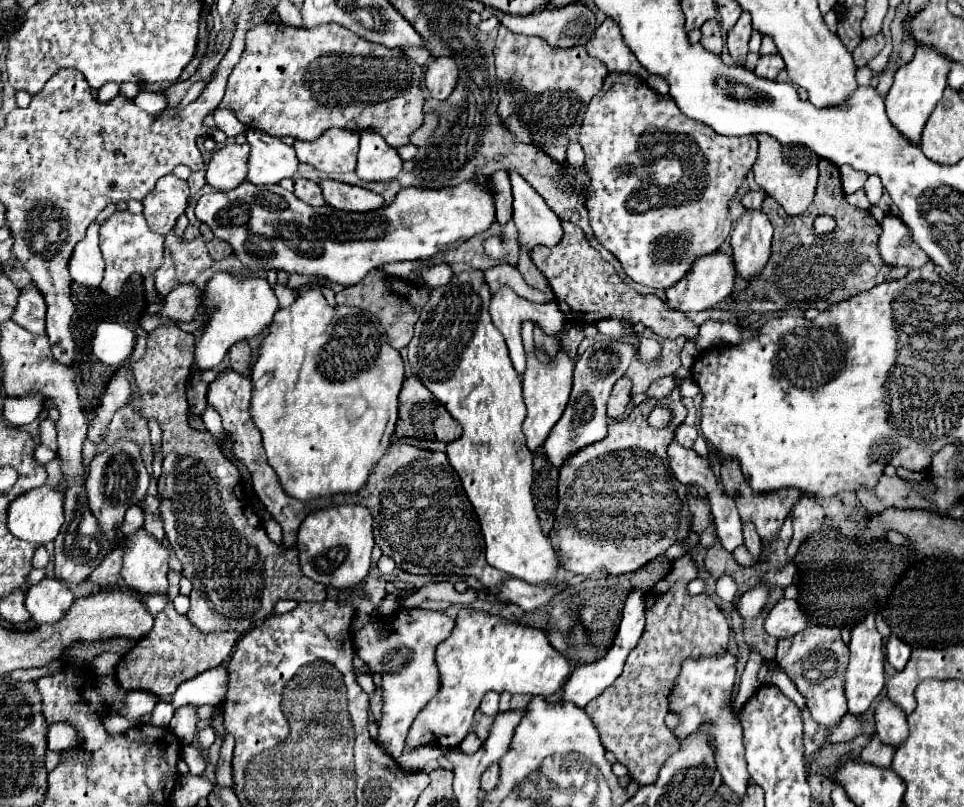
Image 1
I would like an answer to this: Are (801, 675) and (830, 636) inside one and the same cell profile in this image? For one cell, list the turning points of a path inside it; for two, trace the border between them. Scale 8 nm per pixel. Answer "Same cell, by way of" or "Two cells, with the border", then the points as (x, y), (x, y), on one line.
Same cell, by way of (787, 665), (794, 651)

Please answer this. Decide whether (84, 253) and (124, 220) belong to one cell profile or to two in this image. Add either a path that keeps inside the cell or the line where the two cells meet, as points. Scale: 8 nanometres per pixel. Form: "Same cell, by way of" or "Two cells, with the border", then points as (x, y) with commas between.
Two cells, with the border (101, 225), (99, 230), (99, 247), (101, 249), (105, 261), (104, 280), (101, 282), (101, 288)

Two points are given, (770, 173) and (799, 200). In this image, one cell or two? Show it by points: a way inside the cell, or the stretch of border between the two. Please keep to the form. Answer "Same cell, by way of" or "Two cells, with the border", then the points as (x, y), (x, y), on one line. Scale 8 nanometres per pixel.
Same cell, by way of (778, 184)

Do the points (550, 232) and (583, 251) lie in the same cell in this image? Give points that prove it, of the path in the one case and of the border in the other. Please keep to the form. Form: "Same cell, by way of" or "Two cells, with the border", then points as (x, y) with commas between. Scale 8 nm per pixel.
Two cells, with the border (531, 254), (533, 254), (533, 250), (537, 246), (553, 247), (560, 243), (561, 238), (564, 234), (562, 222)

